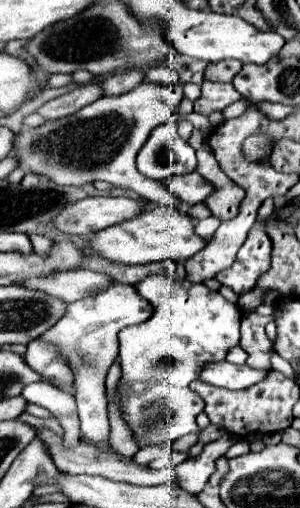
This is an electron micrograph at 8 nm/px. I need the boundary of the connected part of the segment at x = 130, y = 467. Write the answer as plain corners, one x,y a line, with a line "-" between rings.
40,429
38,431
40,437
44,437
50,455
54,459
54,465
58,469
64,469
64,473
84,473
84,475
102,475
106,479
114,479
114,481
122,481
122,483
132,483
132,485
160,485
160,483
168,483
168,485
176,485
178,483
178,475
174,471
174,467
166,467
160,471
154,471
150,467
138,465
134,461
126,461
122,459
118,453
100,453
96,447
92,445
78,445
78,447
64,447
62,445
62,437
58,437
56,433
48,431
48,429

